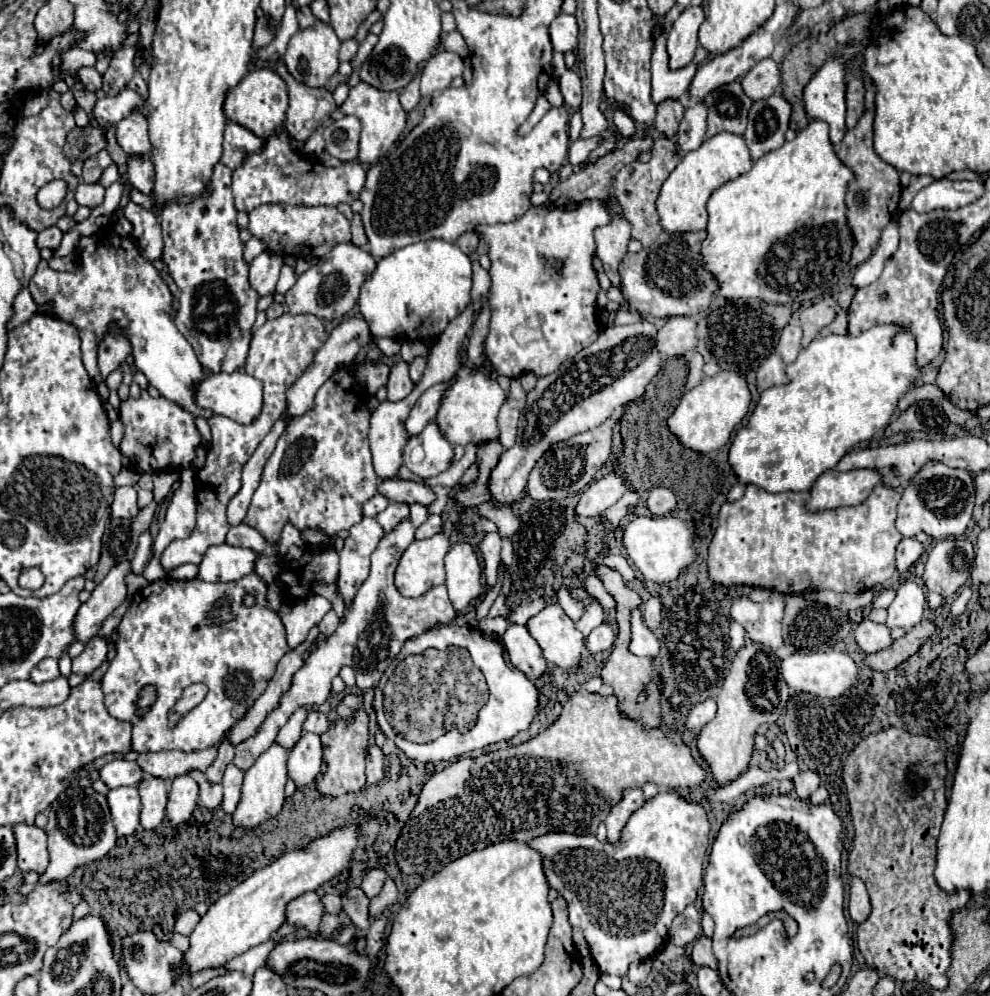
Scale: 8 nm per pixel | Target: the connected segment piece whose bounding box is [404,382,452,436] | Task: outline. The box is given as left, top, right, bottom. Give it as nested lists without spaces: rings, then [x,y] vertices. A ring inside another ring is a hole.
[[[442,382],[440,386],[432,386],[432,390],[426,390],[416,406],[410,410],[410,416],[404,422],[404,428],[408,432],[408,436],[416,436],[422,432],[422,428],[434,420],[436,416],[436,402],[440,402],[440,390],[444,390],[444,386],[450,386],[452,382]]]

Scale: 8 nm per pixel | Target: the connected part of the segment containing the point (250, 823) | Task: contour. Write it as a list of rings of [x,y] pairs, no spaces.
[[[274,742],[264,754],[260,754],[260,758],[252,764],[252,768],[244,772],[240,802],[234,810],[234,824],[236,826],[254,828],[254,826],[262,824],[264,820],[276,816],[282,810],[284,784],[286,784],[286,758],[288,758],[288,750]]]

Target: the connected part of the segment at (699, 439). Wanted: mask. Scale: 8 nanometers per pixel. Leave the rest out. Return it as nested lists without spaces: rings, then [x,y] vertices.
[[[726,370],[718,372],[682,394],[674,414],[668,418],[668,428],[686,448],[696,452],[716,452],[730,440],[734,426],[748,414],[750,400],[752,398],[744,376]]]

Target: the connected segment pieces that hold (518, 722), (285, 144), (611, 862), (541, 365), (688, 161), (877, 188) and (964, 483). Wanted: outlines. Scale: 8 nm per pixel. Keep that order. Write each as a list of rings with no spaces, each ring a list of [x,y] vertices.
[[[434,624],[426,632],[406,640],[406,644],[402,646],[402,650],[396,658],[403,659],[411,654],[421,654],[428,650],[428,646],[464,646],[472,654],[472,662],[476,662],[476,668],[484,674],[484,680],[488,682],[488,702],[484,704],[484,710],[480,710],[480,714],[476,716],[476,726],[472,726],[472,730],[464,730],[464,734],[456,734],[456,730],[448,730],[448,734],[440,734],[440,738],[428,740],[428,742],[412,742],[404,736],[398,736],[384,716],[383,687],[388,681],[386,669],[378,686],[374,688],[374,704],[372,706],[374,706],[377,724],[380,726],[382,734],[386,738],[390,738],[410,760],[416,760],[416,762],[454,760],[466,752],[472,752],[472,750],[478,750],[478,748],[502,742],[502,740],[510,740],[514,734],[526,730],[532,724],[532,720],[538,714],[538,690],[520,670],[510,668],[506,664],[502,642],[488,640],[478,630],[468,628],[468,626],[460,628],[460,626]]]
[[[270,134],[260,152],[250,152],[232,174],[232,194],[238,212],[252,212],[262,204],[290,204],[290,206],[336,206],[340,202],[354,202],[364,186],[366,172],[352,160],[338,168],[326,168],[318,160],[310,160],[302,152],[290,148],[290,136]]]
[[[660,792],[646,800],[646,804],[628,818],[620,832],[620,840],[614,844],[600,842],[594,834],[578,836],[568,832],[550,832],[532,838],[528,846],[540,852],[548,886],[568,902],[570,924],[582,928],[598,972],[626,976],[630,962],[654,956],[660,944],[666,942],[674,916],[696,900],[702,884],[708,832],[710,824],[700,804],[686,802],[674,792]]]
[[[590,200],[580,204],[572,212],[560,212],[556,208],[546,206],[530,206],[530,210],[510,224],[494,224],[494,226],[476,226],[476,234],[480,234],[490,246],[490,308],[492,322],[486,338],[488,360],[496,374],[506,374],[508,378],[516,378],[524,372],[534,372],[538,378],[548,376],[558,370],[558,366],[570,358],[574,358],[582,348],[590,346],[600,330],[596,324],[596,296],[600,284],[596,280],[596,270],[592,266],[592,258],[596,254],[594,228],[610,222],[610,212],[600,200]]]
[[[720,132],[704,140],[698,150],[684,154],[684,158],[678,162],[678,166],[672,170],[672,174],[662,184],[658,200],[656,200],[656,212],[660,218],[662,230],[670,234],[704,230],[708,222],[706,202],[710,194],[716,188],[720,188],[724,182],[734,180],[736,176],[748,172],[750,168],[752,168],[752,160],[750,160],[748,148],[744,146],[744,138],[736,134]]]
[[[864,112],[862,118],[858,120],[856,128],[848,130],[836,150],[838,158],[842,160],[844,166],[848,166],[854,174],[854,180],[848,184],[846,190],[846,218],[848,218],[848,228],[852,232],[854,238],[854,248],[852,248],[852,258],[848,262],[848,266],[856,266],[862,264],[864,260],[870,258],[870,254],[874,252],[874,248],[878,246],[880,234],[884,230],[884,226],[890,222],[892,214],[898,208],[900,202],[900,178],[894,166],[886,164],[872,146],[872,124],[874,124],[874,112]]]
[[[928,462],[914,476],[914,480],[902,490],[898,502],[896,528],[902,536],[916,536],[916,532],[926,532],[932,538],[948,538],[964,534],[974,508],[974,482],[966,470],[950,468],[942,462]]]

